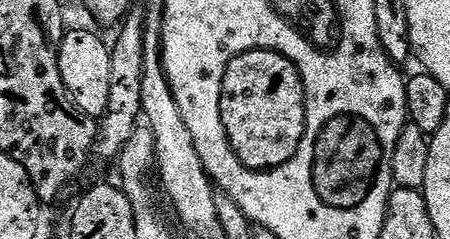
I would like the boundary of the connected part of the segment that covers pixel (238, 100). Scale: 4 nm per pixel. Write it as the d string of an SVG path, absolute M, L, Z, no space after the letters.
M257 49L241 53L226 66L219 111L226 143L233 148L235 158L246 171L266 172L284 166L296 154L307 127L303 77L287 57L275 50Z

